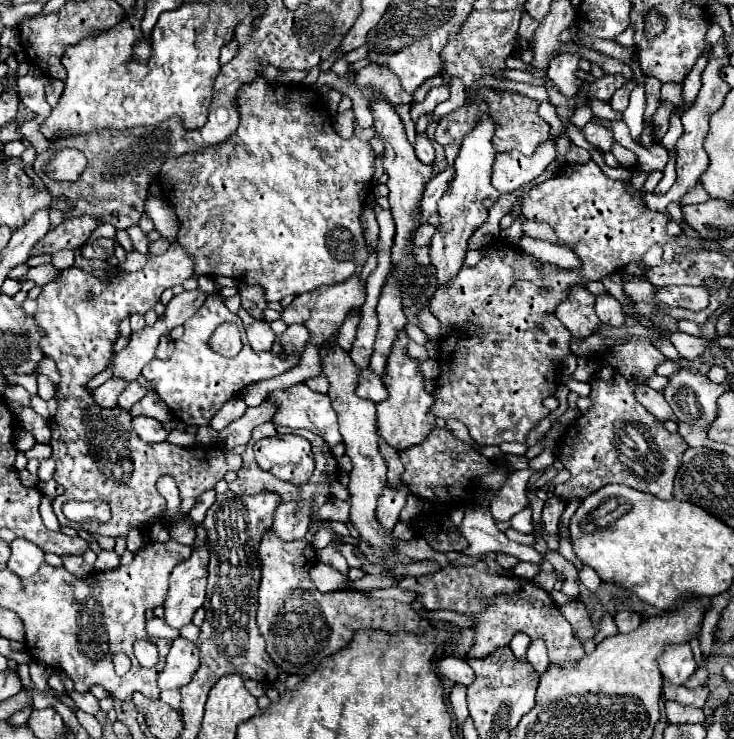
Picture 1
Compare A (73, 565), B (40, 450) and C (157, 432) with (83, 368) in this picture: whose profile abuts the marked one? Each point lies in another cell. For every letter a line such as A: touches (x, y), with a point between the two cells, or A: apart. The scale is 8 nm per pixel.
A: apart
B: touches (51, 450)
C: touches (141, 438)

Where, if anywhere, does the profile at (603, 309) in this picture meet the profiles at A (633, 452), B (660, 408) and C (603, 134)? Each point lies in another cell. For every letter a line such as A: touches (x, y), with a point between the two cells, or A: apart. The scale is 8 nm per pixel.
A: touches (611, 323)
B: apart
C: apart

